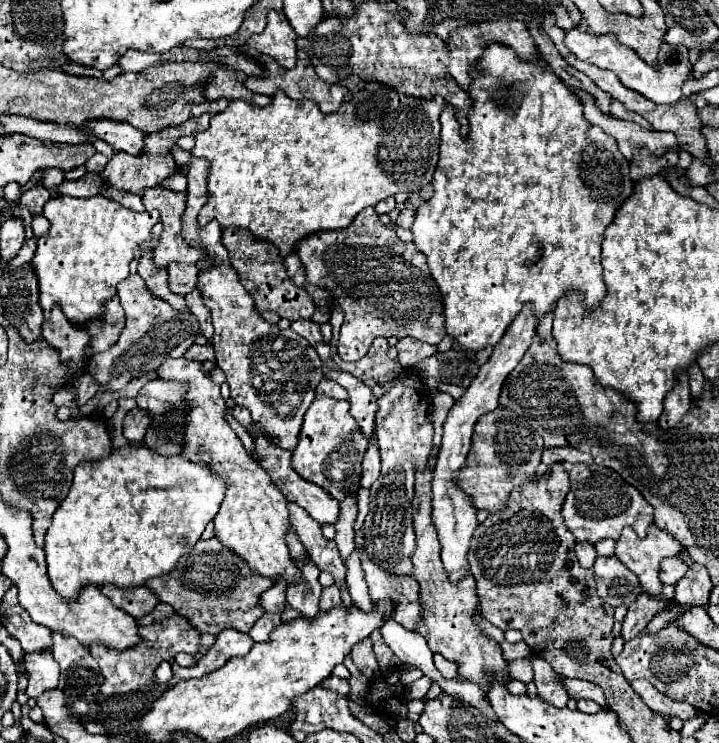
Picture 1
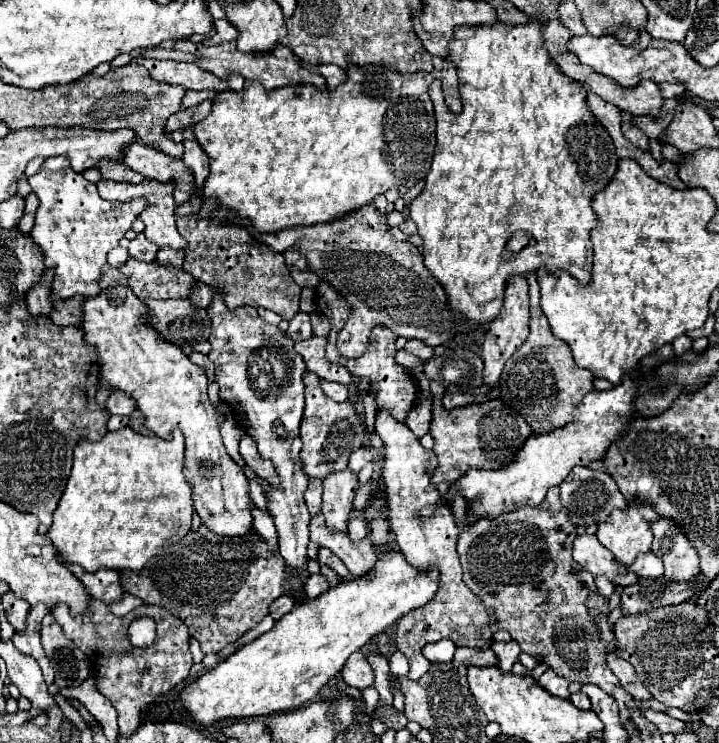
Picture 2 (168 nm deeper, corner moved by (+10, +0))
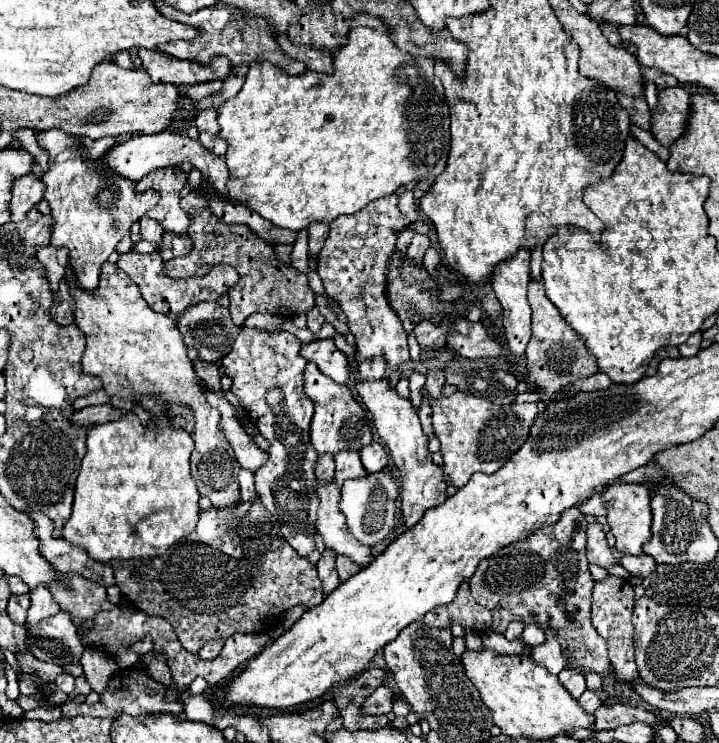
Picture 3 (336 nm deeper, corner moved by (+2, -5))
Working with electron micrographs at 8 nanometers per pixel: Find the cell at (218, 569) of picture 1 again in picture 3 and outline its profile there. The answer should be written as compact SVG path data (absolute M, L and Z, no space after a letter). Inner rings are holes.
M261 499L239 501L237 507L225 507L225 511L217 511L215 507L199 511L195 531L157 559L129 559L129 563L111 565L121 595L143 613L169 621L179 643L189 653L199 653L201 645L211 639L225 641L233 633L271 629L287 609L295 605L317 607L323 601L323 587L315 565L311 565L307 557L293 551L293 547L279 533L277 519L265 511Z

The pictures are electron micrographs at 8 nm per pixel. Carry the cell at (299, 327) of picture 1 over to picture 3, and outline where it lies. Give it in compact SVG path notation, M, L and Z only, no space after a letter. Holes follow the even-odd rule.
M313 307L309 313L307 313L307 329L311 329L313 333L317 333L319 329L321 329L321 325L325 323L325 319L323 319L323 315L319 313L319 309L317 307Z

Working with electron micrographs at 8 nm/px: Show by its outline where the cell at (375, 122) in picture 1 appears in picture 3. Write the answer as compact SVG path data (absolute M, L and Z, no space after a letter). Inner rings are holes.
M357 13L353 17L353 25L349 27L349 35L347 35L347 45L343 45L333 53L333 67L335 67L333 75L317 73L311 69L307 69L303 75L289 75L269 61L261 61L261 59L253 61L253 65L249 65L249 73L241 91L219 107L219 117L217 117L217 123L221 125L221 137L229 141L229 149L225 153L225 163L229 169L229 181L227 181L229 199L247 205L251 211L257 211L263 219L271 221L277 227L301 231L315 221L331 223L339 215L357 213L367 203L395 193L399 187L405 187L409 181L421 181L423 177L441 175L445 171L447 155L449 155L449 105L443 95L443 85L433 73L433 65L435 59L417 59L411 57L407 51L399 49L391 41L387 25L369 13Z

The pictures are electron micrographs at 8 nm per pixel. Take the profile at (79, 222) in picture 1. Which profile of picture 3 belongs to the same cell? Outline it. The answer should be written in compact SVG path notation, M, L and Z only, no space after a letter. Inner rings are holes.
M47 129L39 131L35 139L39 147L49 153L49 169L43 173L43 183L47 187L43 199L49 203L53 215L51 245L69 249L77 283L85 291L95 291L103 261L115 251L115 245L131 229L131 225L157 205L159 195L157 191L137 193L135 181L113 175L113 171L105 171L101 167L103 155L107 155L115 143L121 143L119 137L89 141L85 137L67 135L61 129ZM81 147L85 147L87 159L83 157Z

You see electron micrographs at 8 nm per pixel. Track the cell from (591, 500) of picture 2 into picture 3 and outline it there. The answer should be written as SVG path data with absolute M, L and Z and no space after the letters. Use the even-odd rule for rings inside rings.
M595 493L591 499L587 499L585 503L579 505L579 511L583 515L595 515L595 517L603 517L605 515L605 505L601 501L601 493Z

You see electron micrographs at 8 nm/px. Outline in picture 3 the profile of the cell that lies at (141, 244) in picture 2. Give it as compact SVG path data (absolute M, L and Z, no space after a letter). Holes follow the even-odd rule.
M143 215L141 219L139 219L139 223L141 223L141 237L143 239L147 239L149 243L155 243L157 247L161 245L161 237L163 237L163 229L161 229L161 225L153 219L149 219L149 215Z

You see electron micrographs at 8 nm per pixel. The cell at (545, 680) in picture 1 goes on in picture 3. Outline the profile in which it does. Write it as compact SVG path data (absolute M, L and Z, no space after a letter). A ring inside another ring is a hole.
M573 669L561 671L561 673L559 673L559 681L567 687L567 691L569 691L575 699L579 699L581 693L587 689L585 677L583 677L579 671L573 671Z

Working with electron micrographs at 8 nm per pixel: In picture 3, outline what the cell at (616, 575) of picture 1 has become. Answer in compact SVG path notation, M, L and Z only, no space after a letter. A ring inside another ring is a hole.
M591 523L587 527L587 559L589 563L595 563L605 569L615 563L613 549L607 545L603 527L599 523Z

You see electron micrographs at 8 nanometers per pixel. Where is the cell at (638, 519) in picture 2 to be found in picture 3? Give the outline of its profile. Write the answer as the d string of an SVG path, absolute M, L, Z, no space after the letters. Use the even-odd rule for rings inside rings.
M619 481L603 493L603 499L607 507L607 521L611 525L611 533L617 539L615 549L619 553L629 553L629 555L643 553L643 543L651 539L651 519L653 519L649 507L649 487L641 483Z

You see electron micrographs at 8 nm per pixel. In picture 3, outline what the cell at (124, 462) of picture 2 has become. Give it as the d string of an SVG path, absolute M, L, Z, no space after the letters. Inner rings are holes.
M165 409L157 411L157 427L143 425L133 413L125 413L111 423L93 425L87 431L87 453L83 457L77 485L73 513L63 527L63 539L87 549L89 557L101 563L111 559L157 557L175 545L179 539L195 531L199 517L199 491L189 473L189 457L193 439L183 429L171 427L171 417Z

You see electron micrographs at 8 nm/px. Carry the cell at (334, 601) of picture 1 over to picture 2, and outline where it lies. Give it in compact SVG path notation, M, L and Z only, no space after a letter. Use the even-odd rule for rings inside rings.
M311 574L309 580L307 580L307 586L305 586L305 594L309 600L321 596L325 590L329 590L329 582L325 580L323 574Z

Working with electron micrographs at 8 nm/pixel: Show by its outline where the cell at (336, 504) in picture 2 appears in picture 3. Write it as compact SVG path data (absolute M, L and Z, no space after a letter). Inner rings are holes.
M339 451L335 455L335 463L337 463L335 469L337 485L341 485L345 479L359 479L367 473L359 459L359 451Z

